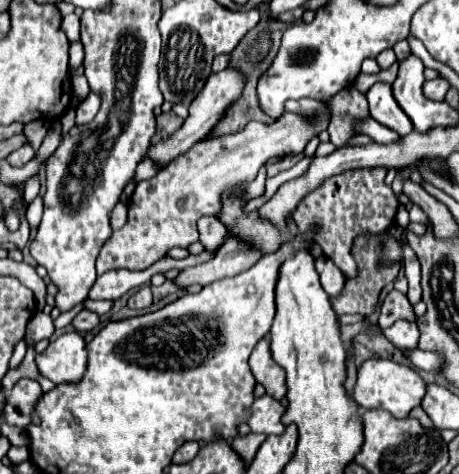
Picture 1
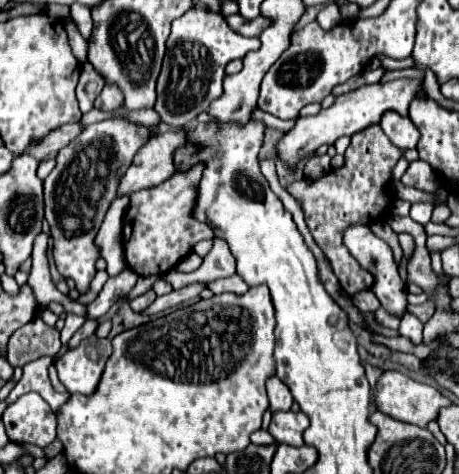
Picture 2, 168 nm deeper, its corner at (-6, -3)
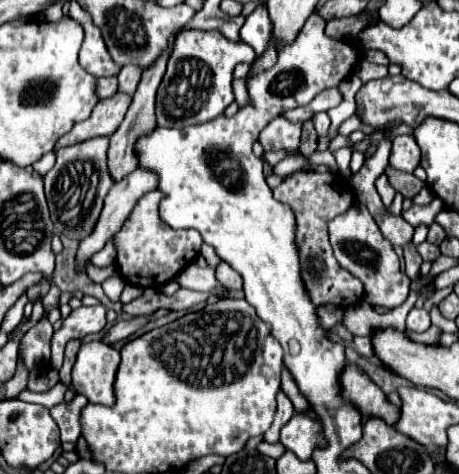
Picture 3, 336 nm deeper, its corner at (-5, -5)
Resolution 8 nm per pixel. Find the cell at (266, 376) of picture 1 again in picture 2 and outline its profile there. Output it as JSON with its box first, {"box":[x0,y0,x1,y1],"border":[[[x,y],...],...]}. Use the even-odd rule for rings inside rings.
{"box":[266,376,294,410],"border":[[[270,376],[266,380],[266,390],[268,390],[268,398],[270,398],[270,410],[290,410],[294,398],[290,394],[290,388],[286,384],[282,384],[282,380],[278,380],[278,376]]]}

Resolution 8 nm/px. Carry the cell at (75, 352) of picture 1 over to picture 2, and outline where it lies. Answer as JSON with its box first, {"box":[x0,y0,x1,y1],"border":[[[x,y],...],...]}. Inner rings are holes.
{"box":[56,336,112,394],"border":[[[90,336],[82,340],[76,348],[68,348],[64,354],[56,358],[56,370],[60,382],[66,386],[70,394],[92,394],[98,386],[102,368],[110,356],[112,344],[108,338]]]}

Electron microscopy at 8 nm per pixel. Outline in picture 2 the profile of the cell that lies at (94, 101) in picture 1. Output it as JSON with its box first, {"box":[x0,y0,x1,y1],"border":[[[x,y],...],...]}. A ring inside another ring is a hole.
{"box":[94,86,122,112],"border":[[[104,86],[104,90],[100,92],[100,96],[94,102],[94,108],[102,110],[102,112],[112,112],[120,106],[122,106],[122,94],[114,86]]]}

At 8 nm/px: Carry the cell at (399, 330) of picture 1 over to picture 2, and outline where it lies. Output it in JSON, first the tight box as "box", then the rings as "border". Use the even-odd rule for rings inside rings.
{"box":[398,314,424,344],"border":[[[406,314],[400,320],[398,332],[400,332],[400,336],[406,336],[408,340],[412,340],[412,344],[420,344],[422,342],[422,328],[424,328],[424,324],[416,316]]]}

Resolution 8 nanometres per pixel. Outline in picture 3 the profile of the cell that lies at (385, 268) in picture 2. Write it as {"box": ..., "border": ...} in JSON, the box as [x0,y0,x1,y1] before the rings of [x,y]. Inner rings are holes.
{"box":[327,200,411,308],"border":[[[355,200],[347,212],[335,216],[329,222],[327,230],[331,230],[329,240],[331,240],[331,246],[333,246],[339,266],[363,282],[365,300],[371,306],[395,308],[405,302],[405,298],[409,296],[411,280],[401,272],[399,258],[397,258],[393,246],[389,242],[385,242],[385,238],[379,232],[379,226],[373,222],[373,216],[369,214],[365,204]]]}

